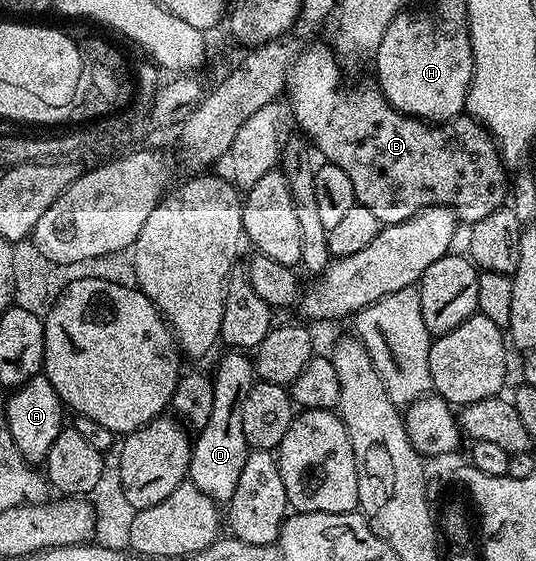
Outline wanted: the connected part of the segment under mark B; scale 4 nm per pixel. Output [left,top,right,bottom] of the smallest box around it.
[285,45,511,226]

